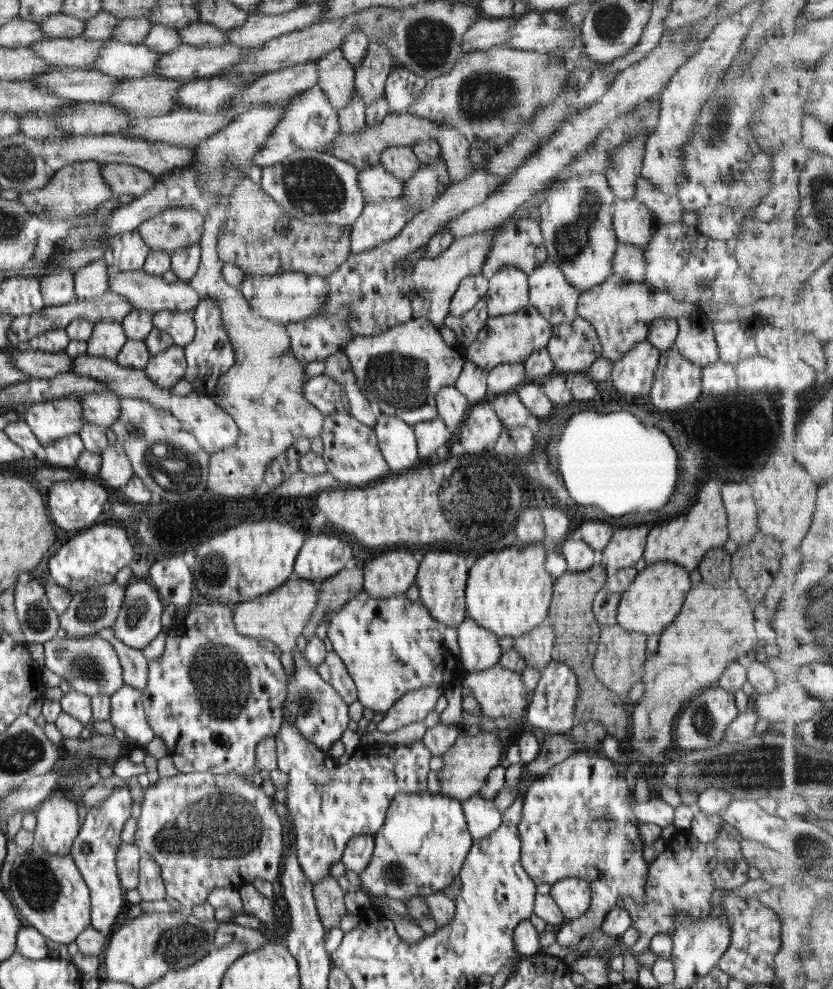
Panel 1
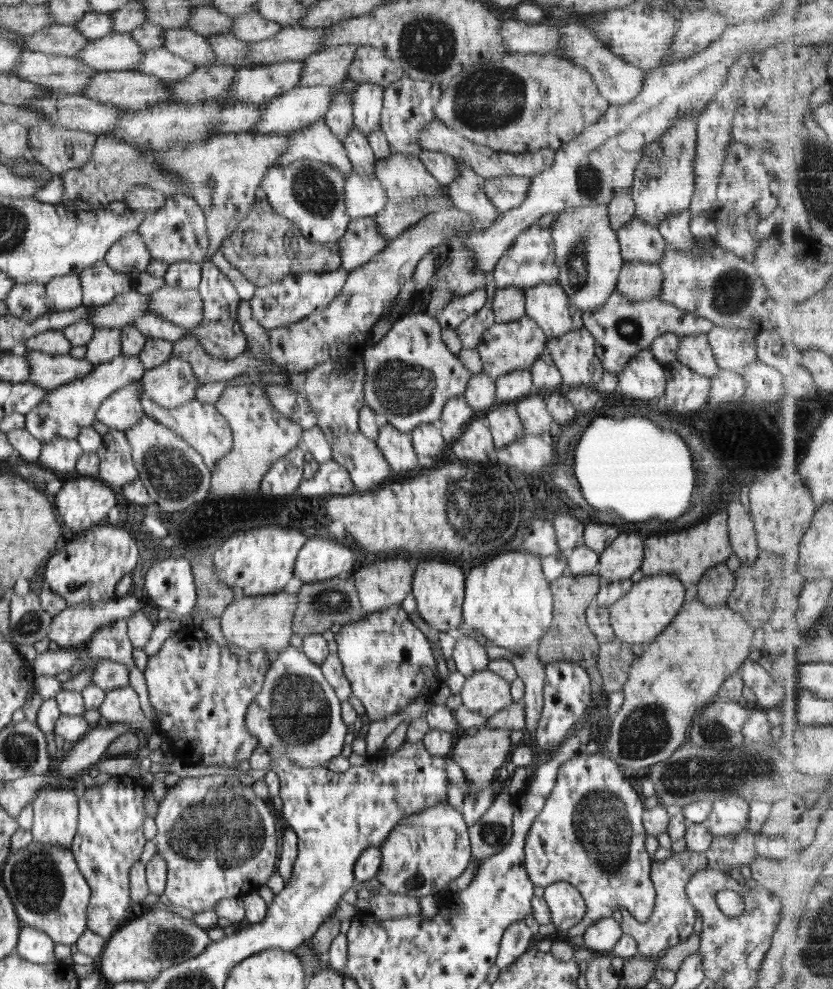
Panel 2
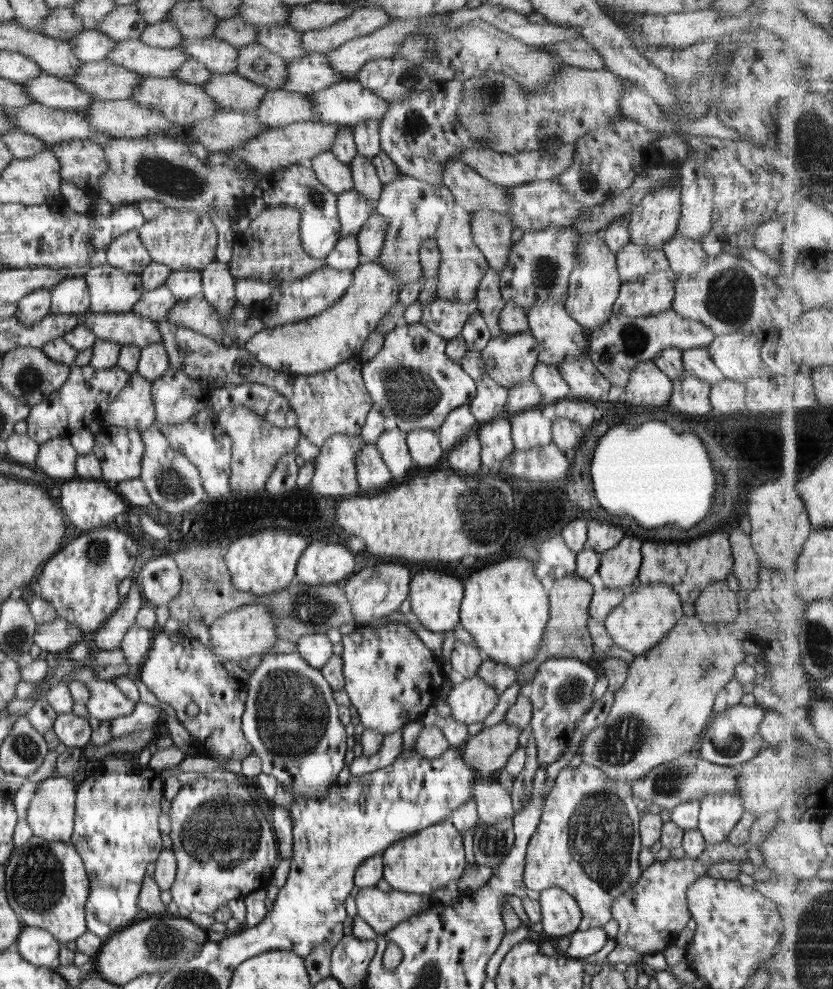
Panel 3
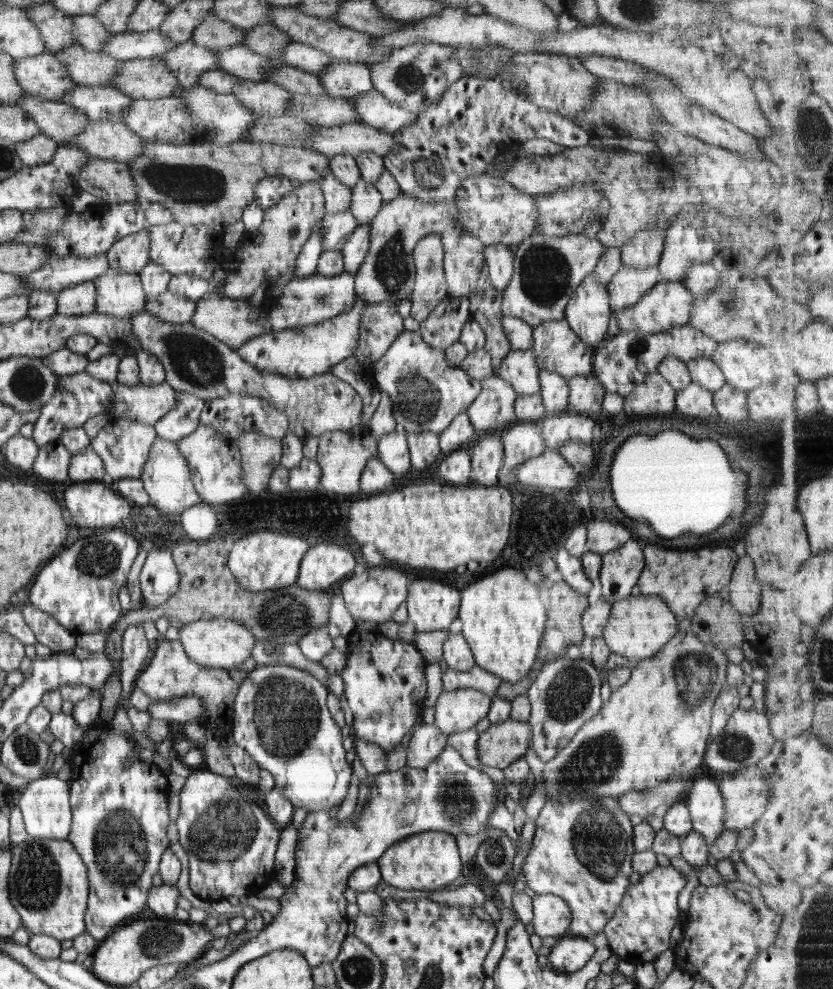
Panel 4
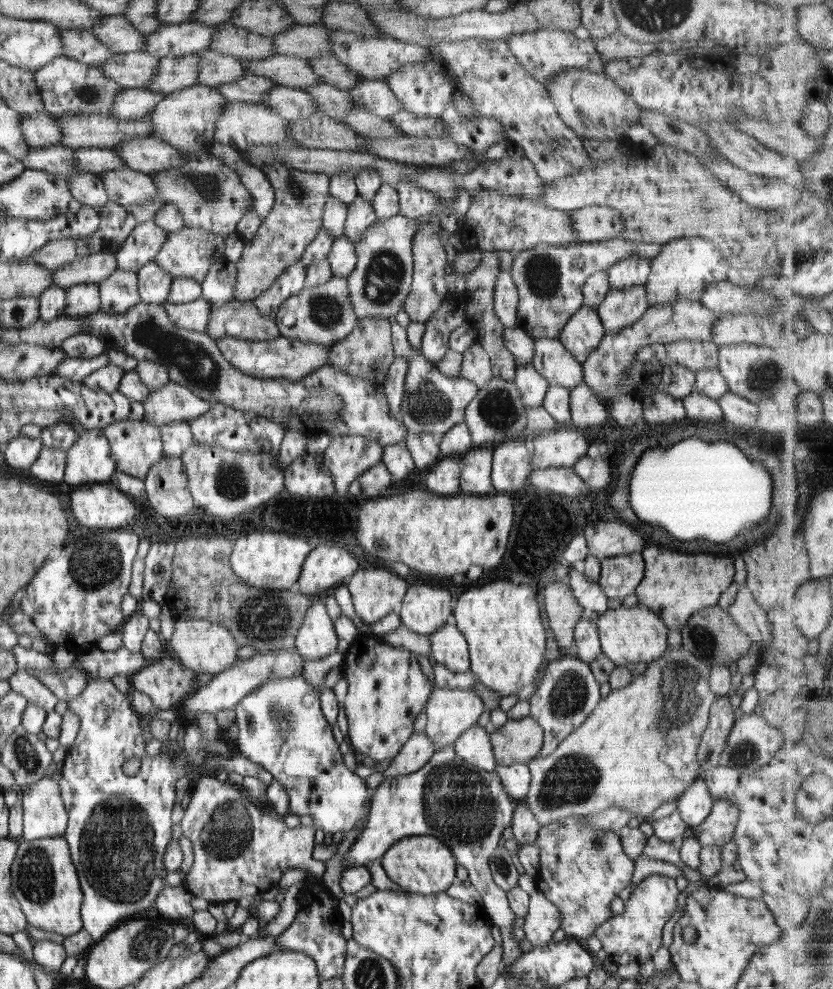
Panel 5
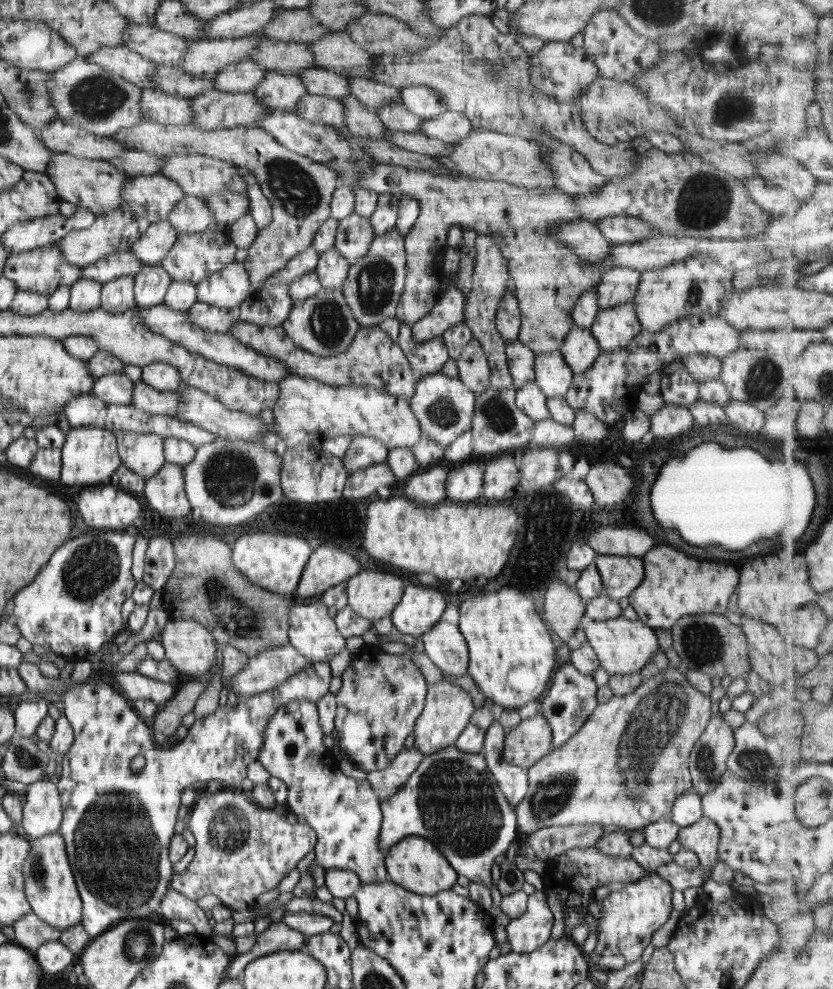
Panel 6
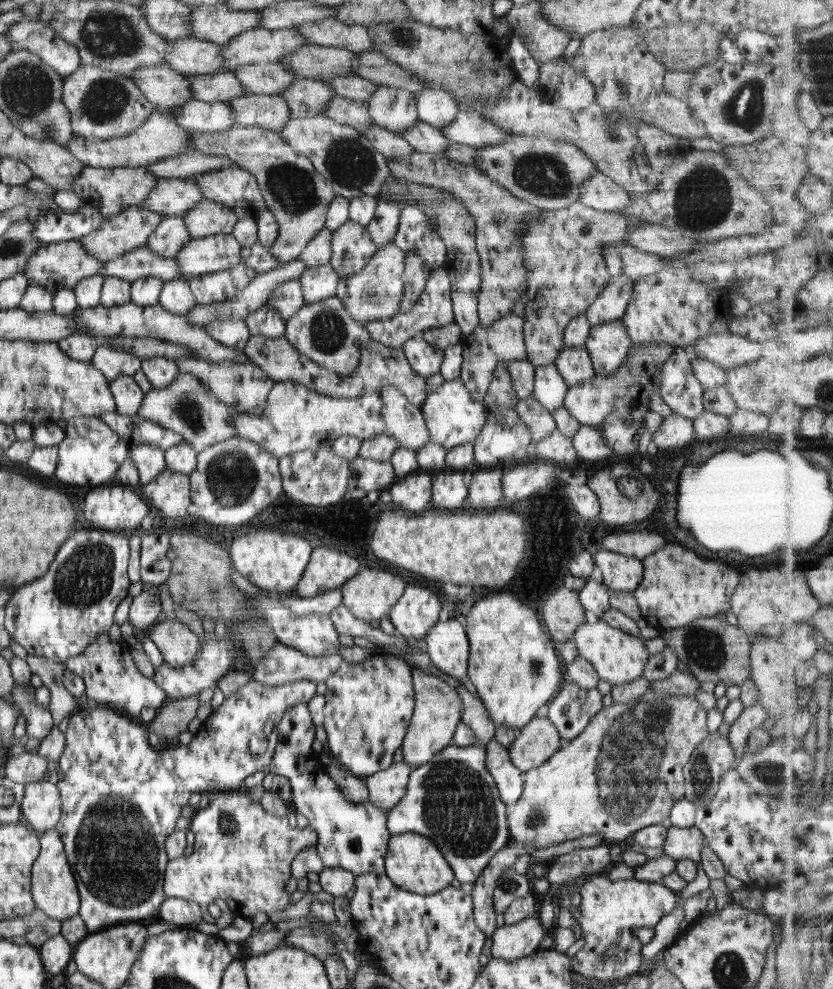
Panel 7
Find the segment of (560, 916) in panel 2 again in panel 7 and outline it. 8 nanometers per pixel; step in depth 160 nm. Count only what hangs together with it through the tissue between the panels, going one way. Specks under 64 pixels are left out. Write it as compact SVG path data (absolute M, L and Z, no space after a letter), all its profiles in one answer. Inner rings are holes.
M536 916L497 928L492 936L492 958L516 961L532 955L539 950L545 931Z

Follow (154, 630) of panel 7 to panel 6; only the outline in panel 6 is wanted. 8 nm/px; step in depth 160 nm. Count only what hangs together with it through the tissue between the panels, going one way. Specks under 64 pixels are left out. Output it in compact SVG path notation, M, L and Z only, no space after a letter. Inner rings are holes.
M170 619L159 636L159 641L165 648L165 658L169 660L180 674L196 678L206 674L216 660L216 640L209 630L200 623L181 619Z

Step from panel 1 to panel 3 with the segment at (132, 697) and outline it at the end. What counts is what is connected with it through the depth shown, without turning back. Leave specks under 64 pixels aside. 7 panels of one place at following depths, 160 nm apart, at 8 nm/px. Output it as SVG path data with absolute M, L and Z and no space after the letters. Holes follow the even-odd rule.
M89 662L79 664L76 670L63 678L66 685L71 681L82 681L88 687L90 696L86 708L90 718L102 721L128 716L134 712L136 702L130 700L116 683L97 678L95 669Z

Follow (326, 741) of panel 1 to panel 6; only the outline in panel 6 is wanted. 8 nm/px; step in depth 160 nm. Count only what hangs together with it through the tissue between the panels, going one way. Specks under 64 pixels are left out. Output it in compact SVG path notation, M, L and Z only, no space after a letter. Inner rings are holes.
M296 700L287 703L286 705L282 705L275 713L272 718L270 718L269 723L267 724L267 730L264 733L264 740L262 743L262 747L260 747L260 755L258 755L258 761L262 763L262 766L271 774L272 777L279 778L283 780L287 784L288 796L287 802L290 810L295 815L304 816L307 820L307 824L310 825L317 834L317 843L315 846L315 860L314 862L318 863L324 869L342 869L342 870L351 870L355 872L362 883L381 883L388 878L388 871L385 865L385 855L386 850L382 850L379 845L379 836L381 824L383 821L383 814L381 809L381 799L378 798L376 792L371 787L371 784L368 780L356 780L351 776L346 776L340 772L338 772L338 766L332 764L330 766L329 762L323 762L324 754L326 754L326 747L324 747L323 738L324 731L322 730L319 714L317 711L317 706L314 702L310 702L309 700Z

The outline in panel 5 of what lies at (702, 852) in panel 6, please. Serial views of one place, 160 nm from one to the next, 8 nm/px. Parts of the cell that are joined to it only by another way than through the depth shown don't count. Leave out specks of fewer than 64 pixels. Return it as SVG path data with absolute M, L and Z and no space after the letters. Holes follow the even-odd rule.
M714 801L706 820L693 830L702 847L724 846L733 838L739 810L733 802Z

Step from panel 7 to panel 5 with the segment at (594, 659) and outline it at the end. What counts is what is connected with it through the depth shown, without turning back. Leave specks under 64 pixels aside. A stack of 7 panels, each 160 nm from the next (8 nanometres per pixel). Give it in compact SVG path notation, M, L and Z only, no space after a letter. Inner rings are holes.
M616 602L606 613L597 616L596 621L601 644L601 652L604 653L616 666L626 666L630 663L650 663L658 660L667 650L668 627L662 623L658 615L654 615L650 609L642 607L639 603L634 608L626 608Z

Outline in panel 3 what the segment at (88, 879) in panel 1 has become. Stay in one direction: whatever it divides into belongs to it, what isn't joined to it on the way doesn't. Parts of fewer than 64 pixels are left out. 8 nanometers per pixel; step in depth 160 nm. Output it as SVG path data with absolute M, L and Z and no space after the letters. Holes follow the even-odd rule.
M100 767L88 775L76 789L75 819L70 843L82 857L89 878L89 895L85 904L87 930L103 942L122 928L133 925L134 918L140 912L138 897L142 890L146 868L150 862L156 862L163 849L158 818L162 812L160 800L164 784L165 778L160 773L153 775L138 771L118 775L109 774Z

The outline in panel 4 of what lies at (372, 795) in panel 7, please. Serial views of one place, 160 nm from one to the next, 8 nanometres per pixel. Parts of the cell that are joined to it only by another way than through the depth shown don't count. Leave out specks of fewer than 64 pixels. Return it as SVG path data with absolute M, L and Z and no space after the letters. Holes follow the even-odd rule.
M434 724L420 725L408 742L406 765L410 768L426 768L442 754L447 745L447 737Z

